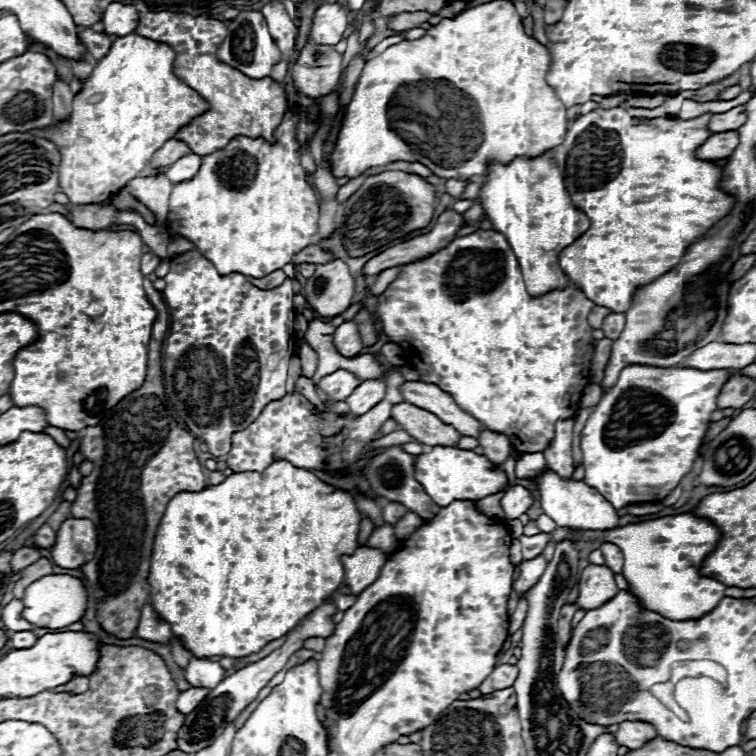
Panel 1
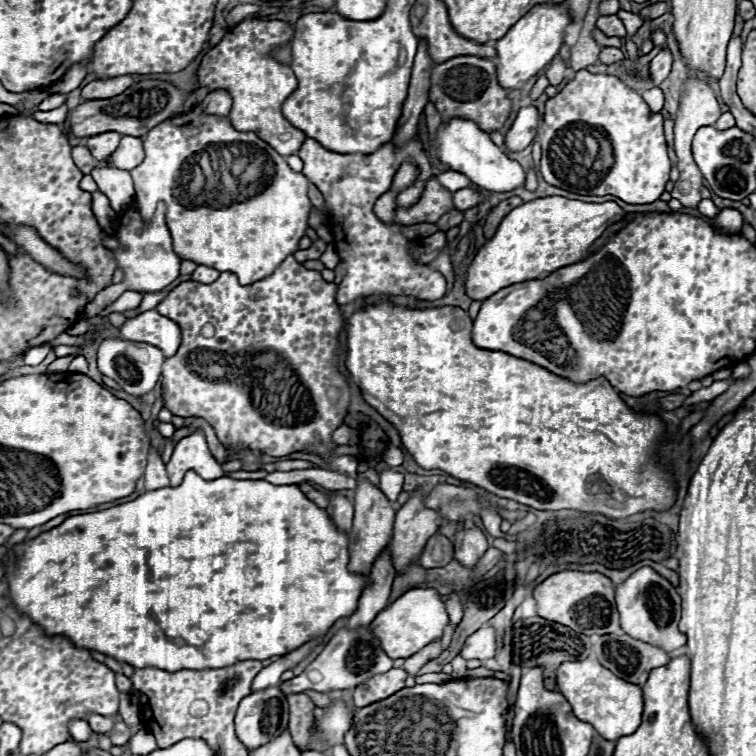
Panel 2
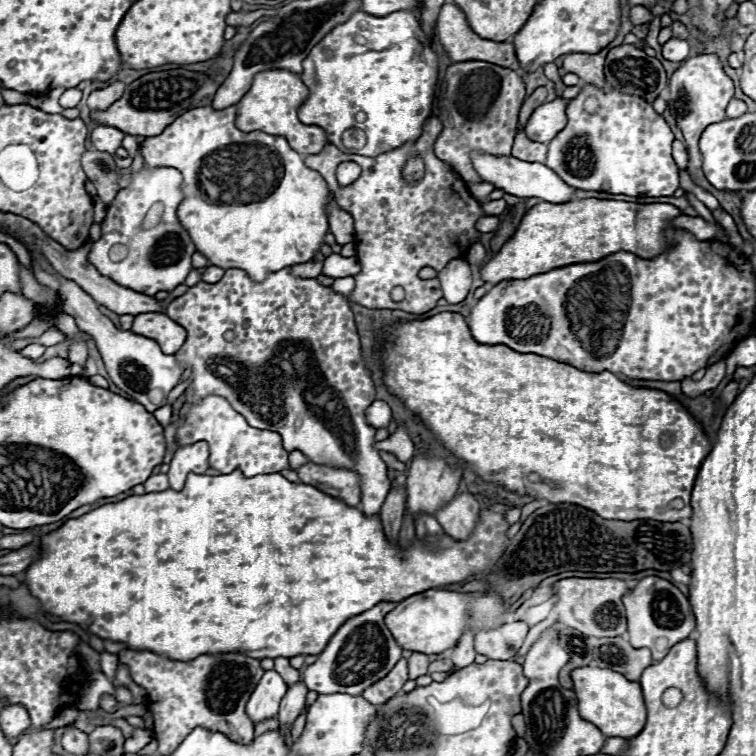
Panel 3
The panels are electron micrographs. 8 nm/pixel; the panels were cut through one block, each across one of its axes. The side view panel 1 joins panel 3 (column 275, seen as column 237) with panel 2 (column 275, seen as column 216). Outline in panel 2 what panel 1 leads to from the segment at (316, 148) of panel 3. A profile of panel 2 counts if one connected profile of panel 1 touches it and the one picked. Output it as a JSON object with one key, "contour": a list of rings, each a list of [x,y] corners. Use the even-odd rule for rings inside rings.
{"contour":[[[244,20],[238,26],[230,28],[218,46],[214,46],[200,64],[198,78],[200,86],[206,86],[210,92],[228,90],[234,104],[228,114],[232,126],[242,132],[256,132],[266,140],[278,154],[292,156],[298,152],[306,134],[294,128],[282,114],[282,102],[298,88],[296,76],[290,66],[274,60],[270,52],[288,44],[294,36],[294,28],[282,20]]]}

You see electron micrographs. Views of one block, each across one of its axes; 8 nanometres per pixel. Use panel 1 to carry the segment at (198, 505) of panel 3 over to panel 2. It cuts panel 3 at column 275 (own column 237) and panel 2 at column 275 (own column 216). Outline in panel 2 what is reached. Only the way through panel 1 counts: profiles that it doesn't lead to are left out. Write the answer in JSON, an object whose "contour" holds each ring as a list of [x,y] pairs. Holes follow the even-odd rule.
{"contour":[[[188,470],[184,482],[176,488],[158,488],[138,496],[132,502],[66,518],[60,526],[36,536],[28,544],[18,544],[14,550],[20,554],[16,570],[10,574],[10,562],[6,564],[6,578],[10,584],[10,598],[16,608],[32,618],[34,624],[42,626],[50,636],[66,636],[78,648],[88,648],[112,656],[120,662],[128,662],[134,668],[154,666],[160,670],[202,670],[202,668],[224,668],[242,660],[266,660],[272,656],[284,656],[298,650],[302,644],[320,640],[328,634],[336,620],[348,618],[356,612],[362,592],[370,584],[370,576],[354,574],[348,570],[350,534],[342,532],[328,516],[326,508],[320,508],[308,500],[296,484],[278,486],[266,480],[236,480],[222,476],[216,480],[202,480],[194,470]]]}

